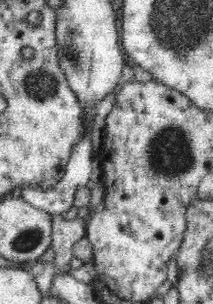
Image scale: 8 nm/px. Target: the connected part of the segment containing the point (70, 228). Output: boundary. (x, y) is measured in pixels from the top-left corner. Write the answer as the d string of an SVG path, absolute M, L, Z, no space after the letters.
M85 212L71 214L67 219L63 215L52 215L52 249L55 251L54 266L58 273L71 270L73 245L86 237L84 226Z

